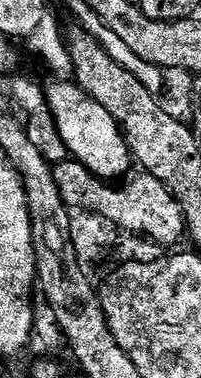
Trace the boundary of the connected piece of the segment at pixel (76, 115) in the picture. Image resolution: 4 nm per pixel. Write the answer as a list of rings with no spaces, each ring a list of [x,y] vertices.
[[[74,81],[55,82],[51,87],[47,86],[45,106],[57,120],[57,132],[61,132],[61,140],[65,140],[68,155],[74,161],[85,164],[85,168],[89,168],[89,172],[93,172],[104,180],[119,180],[124,177],[122,174],[133,166],[133,159],[127,149],[127,141],[123,139],[123,132],[113,120],[113,116],[109,116],[109,112],[105,112],[105,108],[101,108],[101,104],[97,104],[97,100],[89,97]]]

